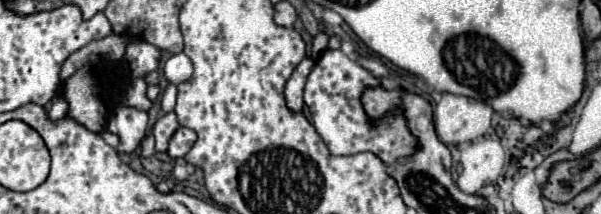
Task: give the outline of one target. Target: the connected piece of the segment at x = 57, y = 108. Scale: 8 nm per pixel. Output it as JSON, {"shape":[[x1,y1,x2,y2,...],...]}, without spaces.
{"shape":[[58,95,58,97,52,101,52,107,50,107,48,115,50,115,50,119,58,121,58,119,62,119,62,117,66,115,66,111,68,111,68,103,66,103,66,99,64,99,62,95]]}

